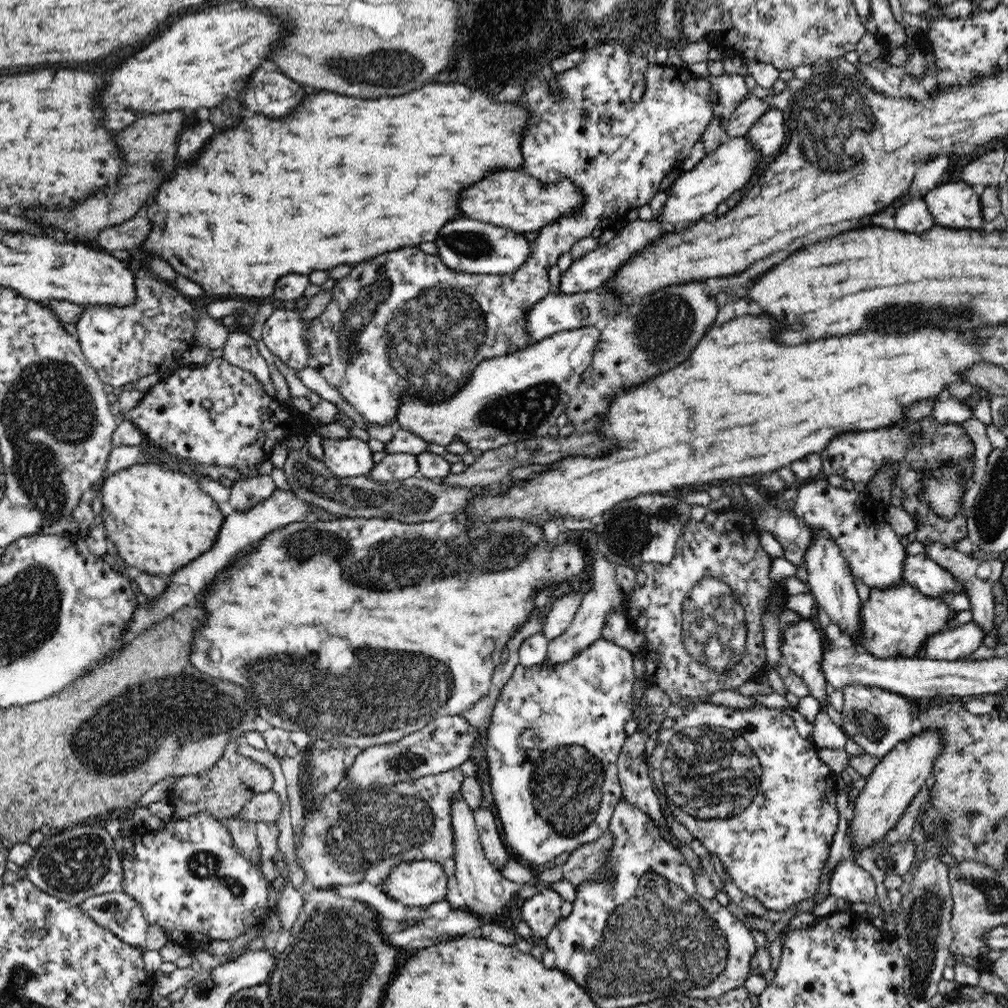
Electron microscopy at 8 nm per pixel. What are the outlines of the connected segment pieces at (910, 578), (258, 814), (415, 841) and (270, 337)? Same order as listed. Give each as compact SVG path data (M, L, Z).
M923 555L905 556L903 562L903 580L916 587L928 597L938 597L942 592L961 592L963 586L946 568Z
M270 789L268 792L255 794L246 802L240 814L235 816L238 820L244 820L254 824L256 821L274 823L282 813L282 802L278 794Z
M455 768L446 772L441 772L440 774L423 776L418 780L412 780L408 782L400 782L392 784L392 786L380 786L379 788L368 788L368 790L362 790L362 792L343 792L343 788L351 785L351 778L346 781L343 780L342 783L328 795L324 796L320 800L320 805L314 805L310 810L305 812L306 824L303 830L299 834L299 843L297 844L296 856L297 862L304 869L304 874L306 874L311 882L316 886L316 888L333 887L335 884L341 884L346 887L348 884L356 884L367 878L370 884L382 883L384 879L387 878L388 873L400 863L407 863L411 860L431 860L440 864L444 864L448 858L452 858L455 852L455 845L453 844L453 830L452 830L452 804L456 798L460 798L460 785L464 780L462 771L459 768Z
M295 309L273 310L262 328L262 341L286 366L299 371L308 367L306 320Z

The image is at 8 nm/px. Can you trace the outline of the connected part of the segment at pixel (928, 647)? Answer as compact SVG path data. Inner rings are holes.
M973 620L959 627L934 633L925 640L918 657L948 662L965 659L983 645L985 634Z

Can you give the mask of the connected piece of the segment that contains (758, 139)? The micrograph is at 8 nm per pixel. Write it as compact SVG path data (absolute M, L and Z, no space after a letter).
M772 107L762 114L747 132L747 139L757 148L759 156L778 154L783 150L787 141L783 114L782 110Z

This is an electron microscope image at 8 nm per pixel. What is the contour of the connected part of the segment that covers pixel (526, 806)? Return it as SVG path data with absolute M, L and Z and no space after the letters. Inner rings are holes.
M600 637L596 642L593 642L590 646L582 650L582 652L576 653L568 662L548 665L546 661L543 661L533 667L523 667L518 663L514 668L512 678L506 682L500 696L498 696L498 700L496 700L496 706L492 710L492 718L490 718L490 725L486 730L485 738L485 757L491 792L494 797L494 804L496 805L496 816L507 849L513 853L513 856L523 856L523 858L531 862L537 869L551 865L556 856L560 856L562 852L571 853L583 844L600 840L609 830L609 824L616 806L623 800L621 782L618 781L616 761L628 737L626 722L634 717L633 708L635 705L632 704L632 701L634 699L633 692L634 687L636 687L637 677L635 676L633 656L634 653L628 649ZM526 728L538 730L540 744L534 750L526 750L522 746L520 738Z

